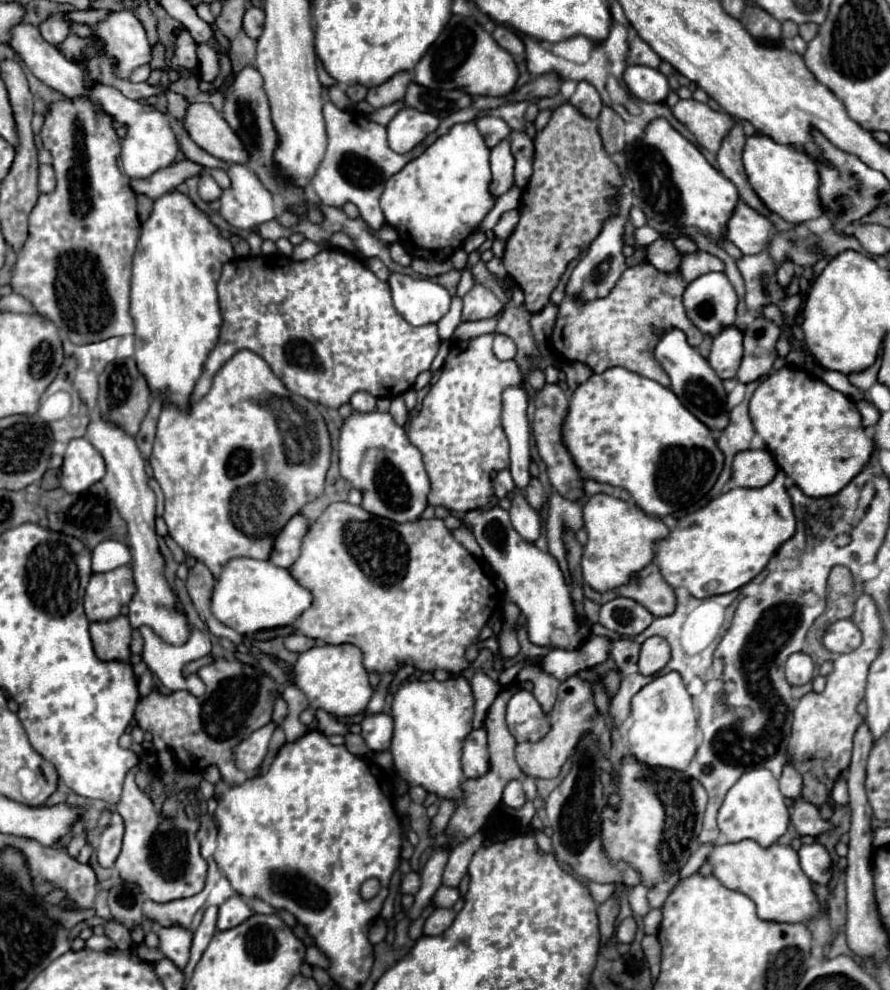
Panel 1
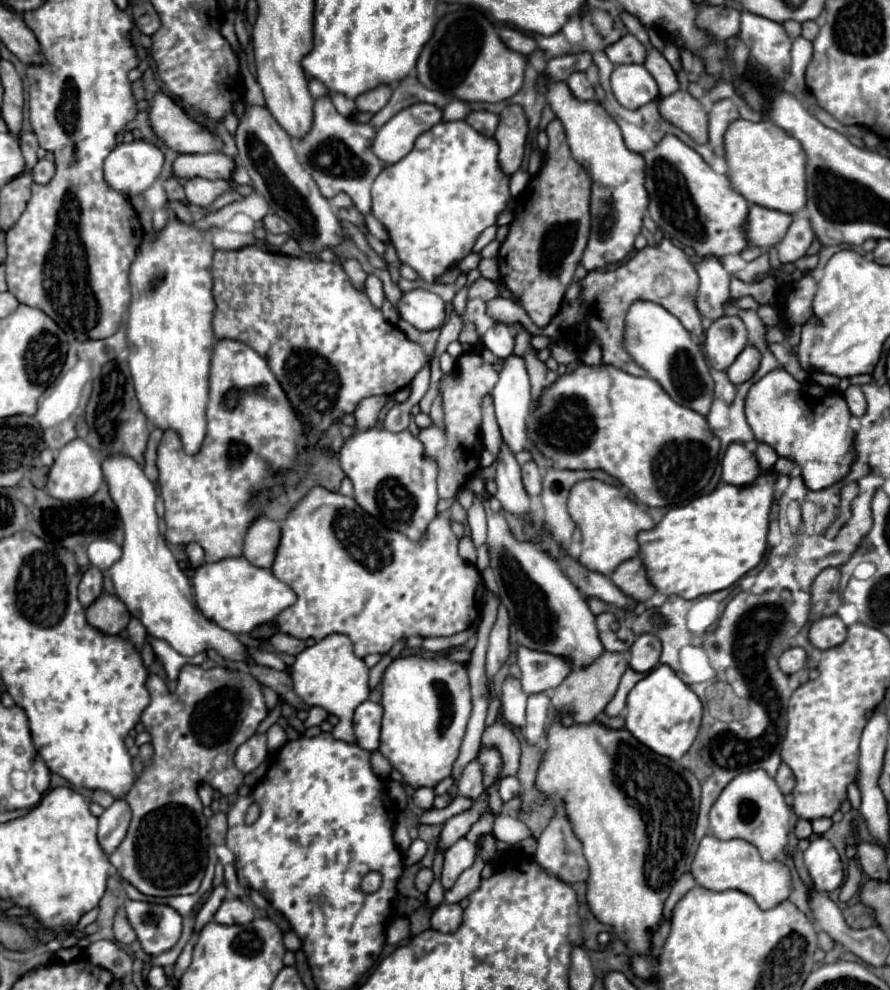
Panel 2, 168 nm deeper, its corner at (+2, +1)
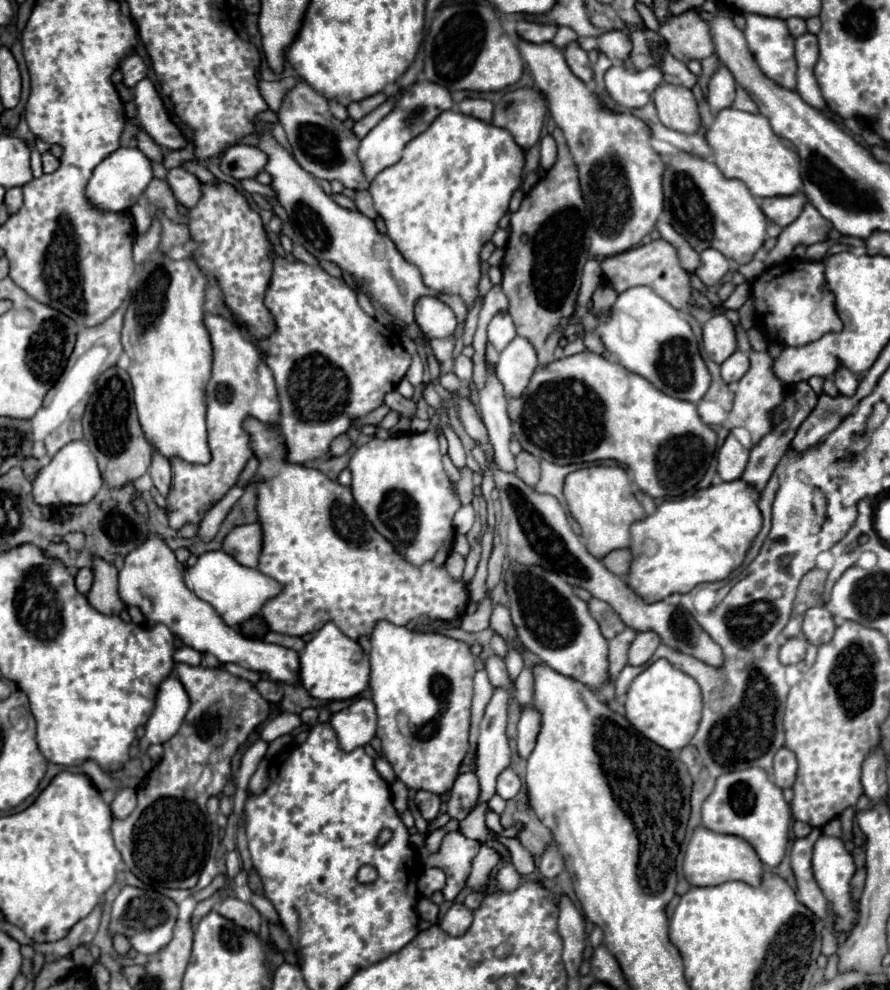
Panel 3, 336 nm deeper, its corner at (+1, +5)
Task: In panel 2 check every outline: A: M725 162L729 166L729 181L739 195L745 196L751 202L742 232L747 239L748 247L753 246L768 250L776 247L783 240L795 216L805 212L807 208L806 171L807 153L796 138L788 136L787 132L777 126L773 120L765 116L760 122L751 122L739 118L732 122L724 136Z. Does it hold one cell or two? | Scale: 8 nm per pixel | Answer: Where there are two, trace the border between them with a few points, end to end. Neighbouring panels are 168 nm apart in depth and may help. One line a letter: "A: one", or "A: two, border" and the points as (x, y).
A: two, border (751, 205), (753, 203), (763, 205), (794, 216)

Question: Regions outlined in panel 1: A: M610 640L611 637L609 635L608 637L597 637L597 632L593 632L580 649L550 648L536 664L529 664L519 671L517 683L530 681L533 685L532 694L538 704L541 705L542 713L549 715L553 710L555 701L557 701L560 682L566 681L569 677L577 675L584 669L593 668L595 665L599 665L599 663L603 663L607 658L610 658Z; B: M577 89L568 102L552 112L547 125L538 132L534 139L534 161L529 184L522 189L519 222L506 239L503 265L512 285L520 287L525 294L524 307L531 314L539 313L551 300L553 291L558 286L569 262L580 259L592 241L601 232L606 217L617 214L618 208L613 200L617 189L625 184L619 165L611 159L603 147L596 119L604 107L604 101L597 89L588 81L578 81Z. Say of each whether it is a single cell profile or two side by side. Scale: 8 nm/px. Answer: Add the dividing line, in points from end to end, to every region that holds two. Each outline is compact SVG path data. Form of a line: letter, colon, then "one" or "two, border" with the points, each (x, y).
A: two, border (536, 663), (545, 672), (560, 681)
B: two, border (568, 102), (584, 116), (595, 120)

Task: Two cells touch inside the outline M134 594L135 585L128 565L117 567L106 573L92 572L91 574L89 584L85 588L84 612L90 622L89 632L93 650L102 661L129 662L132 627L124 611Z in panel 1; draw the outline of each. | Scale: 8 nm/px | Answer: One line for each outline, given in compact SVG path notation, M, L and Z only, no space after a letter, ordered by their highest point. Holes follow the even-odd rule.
M128 565L106 573L92 572L84 594L85 616L89 622L111 621L123 614L134 594L135 585Z
M125 612L111 621L90 622L89 632L99 659L129 662L132 627Z

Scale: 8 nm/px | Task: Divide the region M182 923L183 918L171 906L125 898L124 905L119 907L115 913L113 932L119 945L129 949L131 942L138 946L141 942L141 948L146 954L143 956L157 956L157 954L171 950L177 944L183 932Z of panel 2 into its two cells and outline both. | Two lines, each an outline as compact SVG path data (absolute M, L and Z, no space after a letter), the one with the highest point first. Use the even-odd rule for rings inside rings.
M125 898L124 912L136 932L137 944L149 956L171 950L181 938L183 918L179 912L163 904Z
M119 907L115 913L113 932L117 943L125 948L129 949L129 944L134 942L137 944L137 936L135 930L130 923L128 923L128 918L124 912L124 907Z

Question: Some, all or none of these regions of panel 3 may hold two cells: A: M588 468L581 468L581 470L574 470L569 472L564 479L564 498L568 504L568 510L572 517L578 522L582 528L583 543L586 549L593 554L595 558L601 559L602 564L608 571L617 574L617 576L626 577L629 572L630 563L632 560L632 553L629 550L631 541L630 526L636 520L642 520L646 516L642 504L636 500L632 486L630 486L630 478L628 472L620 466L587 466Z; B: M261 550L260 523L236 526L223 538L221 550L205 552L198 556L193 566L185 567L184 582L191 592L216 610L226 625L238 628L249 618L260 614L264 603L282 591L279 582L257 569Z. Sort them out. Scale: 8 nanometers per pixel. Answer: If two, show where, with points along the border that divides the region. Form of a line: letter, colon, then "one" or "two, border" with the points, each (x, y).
A: two, border (628, 547), (612, 549), (600, 558)
B: two, border (221, 549), (243, 565), (256, 568)

